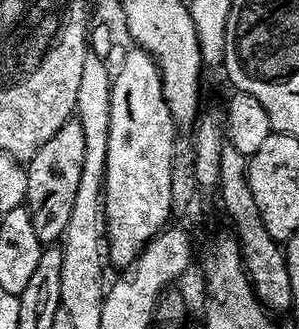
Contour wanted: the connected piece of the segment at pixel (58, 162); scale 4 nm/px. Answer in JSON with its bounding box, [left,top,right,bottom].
[25,118,85,246]

